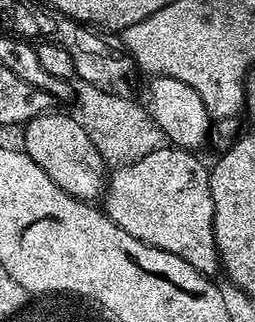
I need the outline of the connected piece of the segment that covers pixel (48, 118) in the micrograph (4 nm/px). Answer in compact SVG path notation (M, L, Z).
M41 112L24 122L24 147L22 153L61 194L75 199L77 202L84 201L96 189L96 173L87 156L80 154L80 145L76 142L77 130L73 122L64 117L55 117L52 113Z

